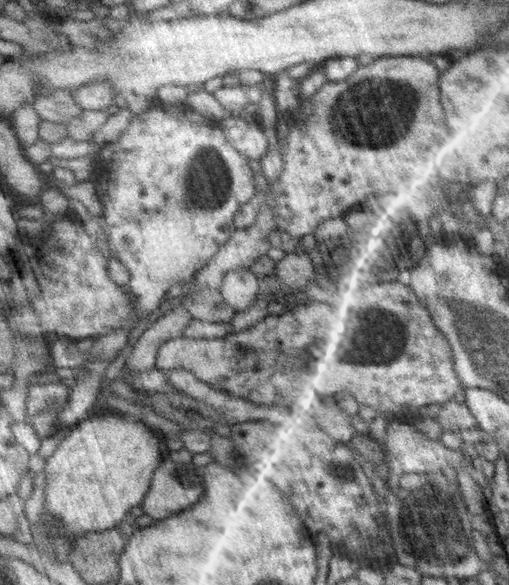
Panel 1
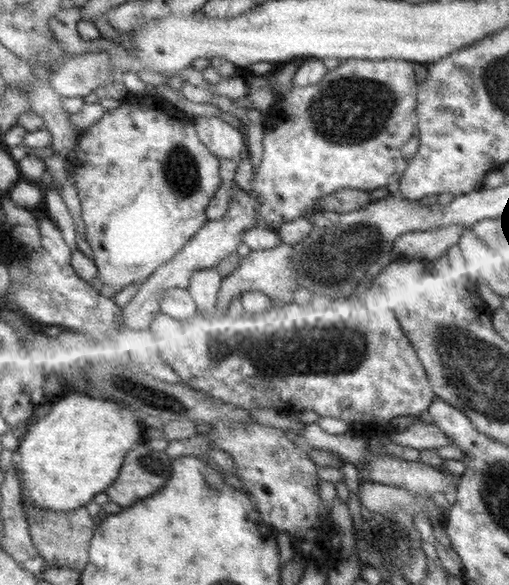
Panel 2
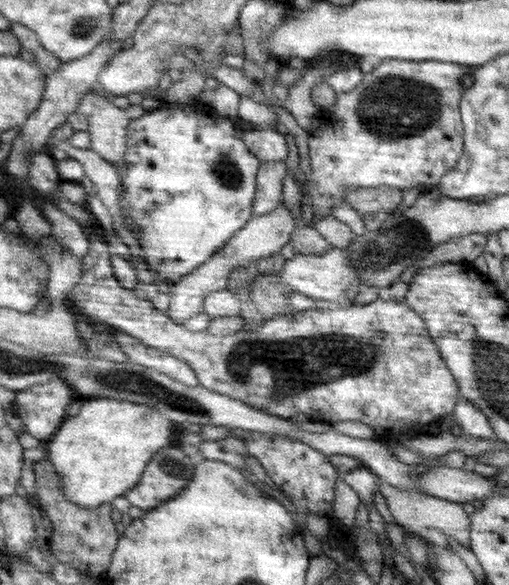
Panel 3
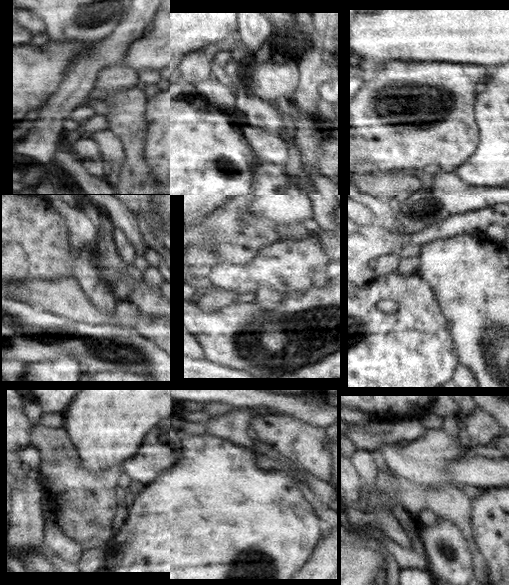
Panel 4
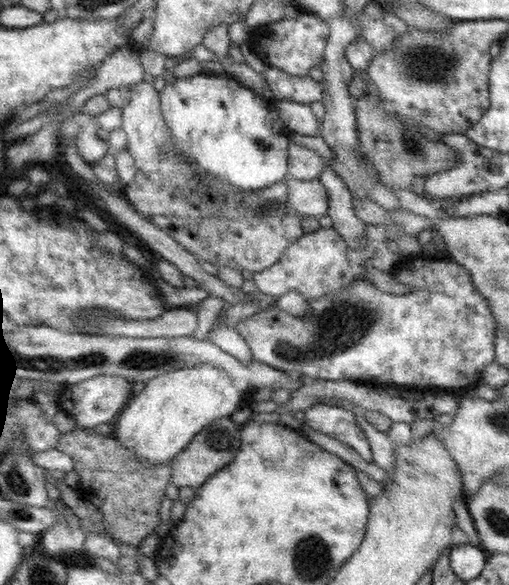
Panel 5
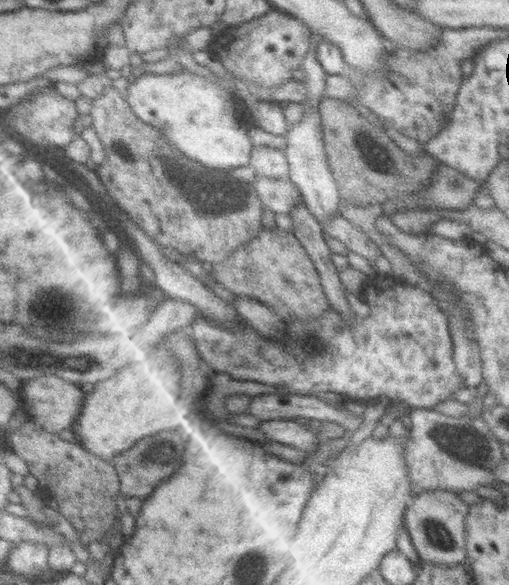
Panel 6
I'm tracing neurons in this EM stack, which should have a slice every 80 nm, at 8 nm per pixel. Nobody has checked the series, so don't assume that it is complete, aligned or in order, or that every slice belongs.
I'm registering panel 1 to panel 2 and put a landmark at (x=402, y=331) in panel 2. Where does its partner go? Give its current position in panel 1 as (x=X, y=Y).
(x=435, y=319)

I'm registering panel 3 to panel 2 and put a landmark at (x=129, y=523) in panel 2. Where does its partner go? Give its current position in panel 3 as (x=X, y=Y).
(x=152, y=527)

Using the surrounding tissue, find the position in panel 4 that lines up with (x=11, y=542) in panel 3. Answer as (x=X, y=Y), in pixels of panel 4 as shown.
(x=17, y=520)

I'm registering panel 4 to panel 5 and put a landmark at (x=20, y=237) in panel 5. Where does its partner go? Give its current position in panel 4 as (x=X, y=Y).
(x=8, y=212)

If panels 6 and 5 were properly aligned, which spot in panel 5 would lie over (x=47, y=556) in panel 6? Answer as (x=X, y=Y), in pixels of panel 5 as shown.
(x=84, y=548)

